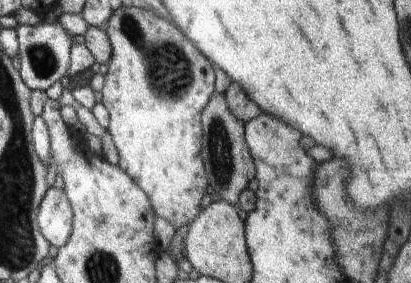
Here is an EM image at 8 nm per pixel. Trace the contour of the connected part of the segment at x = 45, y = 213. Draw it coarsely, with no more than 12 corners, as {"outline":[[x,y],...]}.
{"outline":[[48,187],[37,216],[42,236],[66,246],[73,212],[64,190]]}

